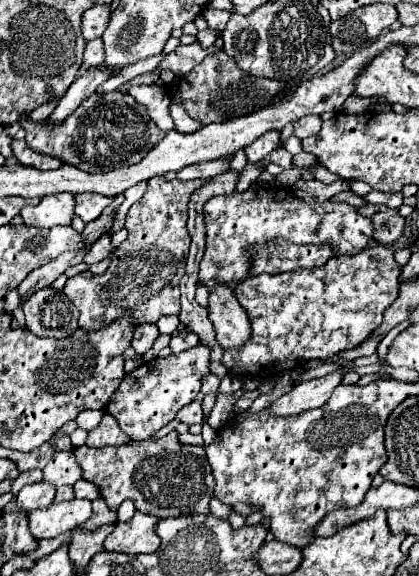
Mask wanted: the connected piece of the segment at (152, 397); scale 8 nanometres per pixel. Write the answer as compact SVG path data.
M196 345L188 351L182 351L176 355L176 359L162 359L156 357L148 363L142 363L134 371L126 373L120 387L110 397L106 411L112 413L118 419L118 425L130 439L144 441L150 439L154 431L170 423L176 413L192 403L192 399L200 393L202 377L210 373L210 347L208 345Z

